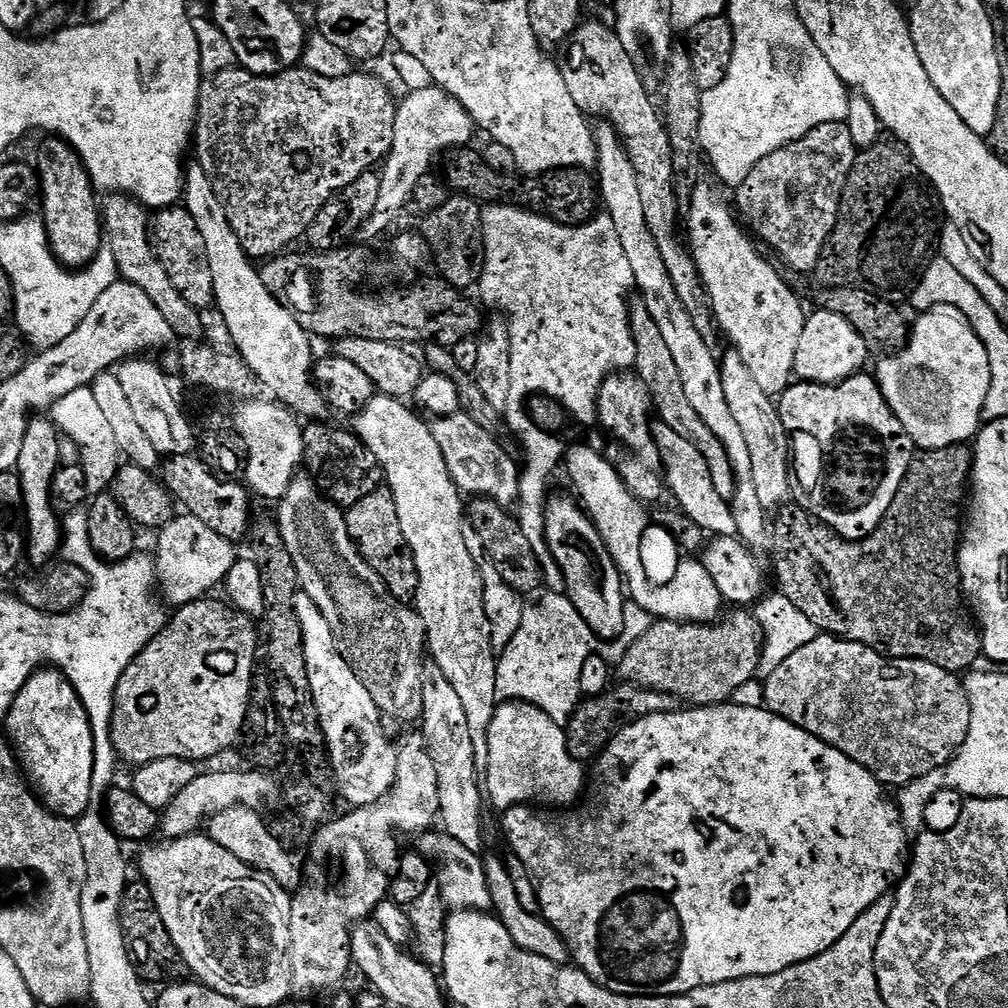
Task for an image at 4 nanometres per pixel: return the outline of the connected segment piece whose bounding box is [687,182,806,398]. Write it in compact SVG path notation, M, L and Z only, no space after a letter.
M701 182L693 192L688 216L688 228L692 231L690 251L700 271L704 283L704 291L708 294L708 302L719 331L728 335L731 347L742 358L750 378L762 386L766 395L776 398L788 387L793 379L794 354L798 346L798 338L804 329L806 311L800 300L788 289L788 284L752 249L747 238L740 233L733 213L716 197L716 192L707 182Z

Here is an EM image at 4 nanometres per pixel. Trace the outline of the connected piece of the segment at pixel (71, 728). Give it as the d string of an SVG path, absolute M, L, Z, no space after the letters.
M37 670L33 672L32 677L22 685L20 692L13 698L2 724L8 731L6 739L14 749L15 759L40 803L52 815L59 816L65 822L79 821L80 817L89 811L88 798L94 794L92 787L94 737L72 685L61 676L59 671Z

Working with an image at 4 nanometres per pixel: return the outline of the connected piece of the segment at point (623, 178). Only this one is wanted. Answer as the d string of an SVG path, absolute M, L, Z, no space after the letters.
M600 122L591 129L590 140L594 145L594 164L596 160L596 176L598 181L598 196L604 199L604 204L608 207L606 212L607 219L612 221L614 230L618 234L618 242L622 244L622 254L626 262L630 262L632 279L635 287L638 289L639 299L643 300L646 310L650 312L650 318L658 326L658 331L662 334L663 341L666 342L667 349L670 350L671 357L674 358L674 366L678 366L678 375L682 378L682 387L686 390L686 398L690 401L690 407L698 414L698 418L706 424L712 431L716 439L720 441L721 447L729 457L743 457L746 453L746 442L742 438L742 432L738 430L738 424L734 416L730 414L730 406L726 403L726 394L722 391L722 380L720 378L720 366L717 357L712 357L713 349L708 345L682 306L678 294L674 290L674 284L670 282L670 274L666 274L666 266L662 266L662 258L658 254L658 245L654 243L653 236L650 235L650 229L646 226L646 214L642 210L642 196L638 194L638 182L634 170L628 161L620 135L614 130L614 126L607 122Z

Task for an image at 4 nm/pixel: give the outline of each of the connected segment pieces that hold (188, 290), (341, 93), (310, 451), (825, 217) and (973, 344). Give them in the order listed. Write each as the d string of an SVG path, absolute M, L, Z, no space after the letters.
M183 206L162 208L153 216L150 220L150 240L154 245L155 256L173 291L194 309L204 310L208 307L211 309L214 304L214 287L207 269L202 240L195 230L192 218Z
M231 66L220 73L209 75L200 85L200 100L196 106L196 120L194 123L194 152L200 163L199 171L212 184L212 190L223 216L232 227L236 240L249 258L271 258L283 253L287 244L303 237L308 228L316 220L319 212L329 200L339 194L344 187L358 179L361 174L379 165L388 155L392 147L394 122L396 121L397 103L388 94L388 88L376 76L367 76L364 72L352 70L344 77L328 78L316 76L303 66L293 66L286 72L279 72L276 76L254 76L245 68Z
M312 422L309 424L312 424L303 429L303 437L304 437L304 453L303 453L303 465L306 467L308 466L308 469L306 469L307 475L310 477L311 480L316 483L316 489L320 491L320 495L327 498L333 505L341 504L341 509L346 510L350 506L354 506L354 502L358 502L362 498L366 498L366 494L370 494L371 492L376 491L378 487L378 481L376 481L376 476L378 480L378 465L375 460L372 459L371 456L368 455L367 451L359 450L360 452L352 452L355 450L355 448L359 449L361 447L360 439L357 438L351 431L343 432L340 428L327 428L326 425L320 424L324 422Z
M838 123L818 126L802 139L766 154L766 158L762 158L762 162L758 162L739 188L735 189L735 211L738 216L740 211L739 219L744 219L790 267L815 269L820 252L836 225L836 216L840 212L840 189L844 177L856 161L857 151L847 127Z
M935 304L917 316L907 344L899 352L877 359L875 382L895 423L917 444L917 449L963 445L964 436L956 432L956 423L972 396L972 387L979 380L981 383L988 371L988 355L978 334L952 306Z

